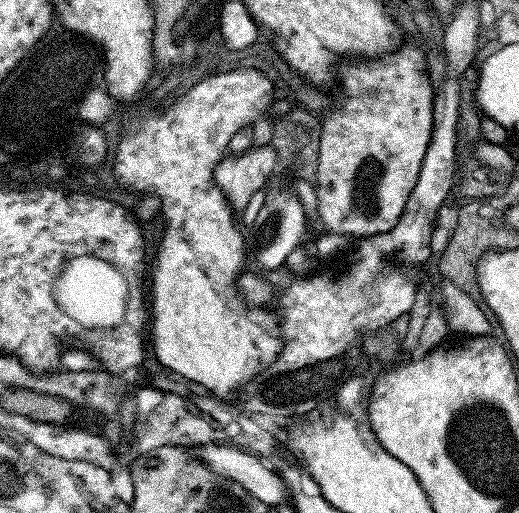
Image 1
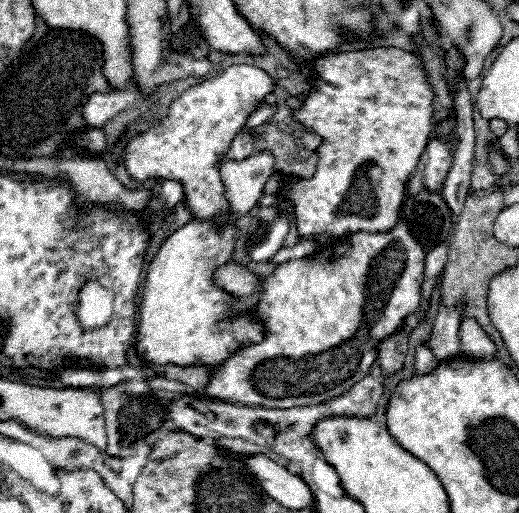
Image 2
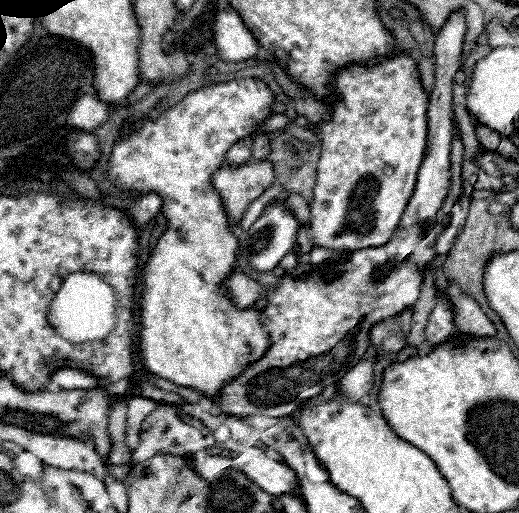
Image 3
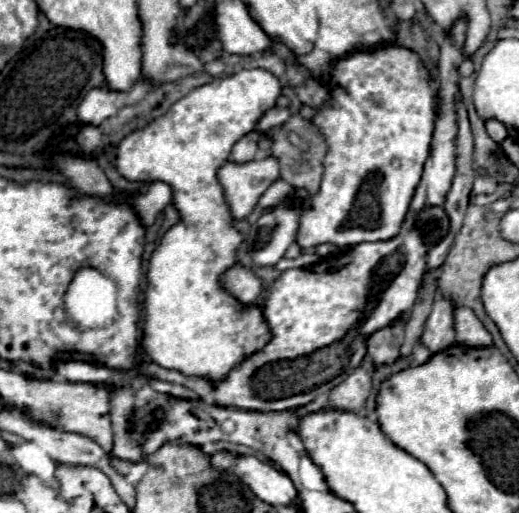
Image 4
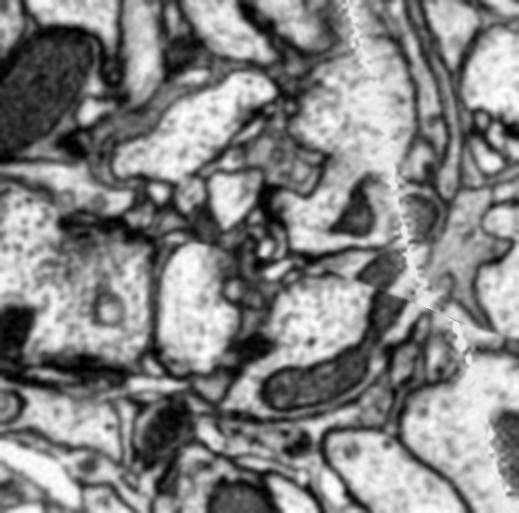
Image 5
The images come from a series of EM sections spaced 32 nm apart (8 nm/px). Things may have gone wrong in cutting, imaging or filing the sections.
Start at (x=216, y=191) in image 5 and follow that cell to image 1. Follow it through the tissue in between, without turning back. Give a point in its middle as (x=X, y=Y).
(x=241, y=175)

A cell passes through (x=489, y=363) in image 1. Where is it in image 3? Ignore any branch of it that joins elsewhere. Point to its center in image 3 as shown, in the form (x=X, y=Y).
(x=492, y=455)

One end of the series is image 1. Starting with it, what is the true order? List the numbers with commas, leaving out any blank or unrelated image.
1, 3, 4, 2, 5

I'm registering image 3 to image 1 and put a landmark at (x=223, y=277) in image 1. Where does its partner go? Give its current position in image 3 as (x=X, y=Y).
(x=217, y=276)

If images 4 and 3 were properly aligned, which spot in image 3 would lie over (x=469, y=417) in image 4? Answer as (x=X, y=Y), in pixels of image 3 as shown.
(x=475, y=410)

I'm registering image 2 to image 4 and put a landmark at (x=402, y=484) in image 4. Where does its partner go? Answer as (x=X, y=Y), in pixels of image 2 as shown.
(x=405, y=485)

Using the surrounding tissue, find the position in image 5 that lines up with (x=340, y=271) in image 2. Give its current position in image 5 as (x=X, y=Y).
(x=352, y=288)

